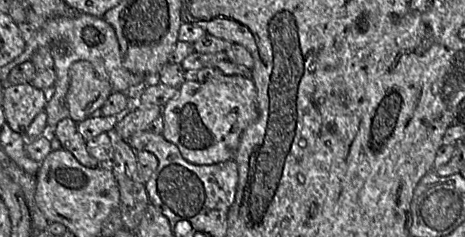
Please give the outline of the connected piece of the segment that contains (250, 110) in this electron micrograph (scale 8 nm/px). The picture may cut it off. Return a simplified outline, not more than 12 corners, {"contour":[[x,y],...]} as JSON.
{"contour":[[251,77],[185,81],[162,136],[188,162],[234,160],[258,116]]}

